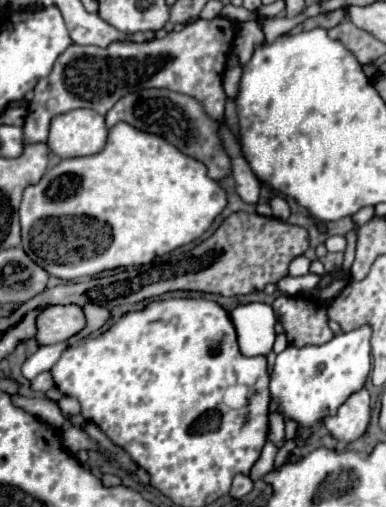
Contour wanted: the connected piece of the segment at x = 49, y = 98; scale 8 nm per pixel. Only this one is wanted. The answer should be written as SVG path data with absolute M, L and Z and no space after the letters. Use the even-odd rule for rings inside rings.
M216 16L212 20L198 20L188 24L182 32L168 32L160 40L148 42L114 42L108 48L98 46L78 46L70 44L64 54L58 56L52 72L38 82L34 88L34 100L28 106L28 116L22 126L22 142L38 144L48 140L50 120L58 114L66 114L76 108L90 108L100 114L106 114L122 96L130 92L138 92L144 88L168 88L180 94L188 94L198 98L202 108L212 116L212 120L220 122L220 140L224 140L224 150L232 160L232 176L236 180L236 192L244 202L258 202L260 196L260 180L250 170L248 162L242 158L240 142L230 132L224 118L226 94L222 88L222 74L226 66L228 50L234 40L234 22L228 18Z

